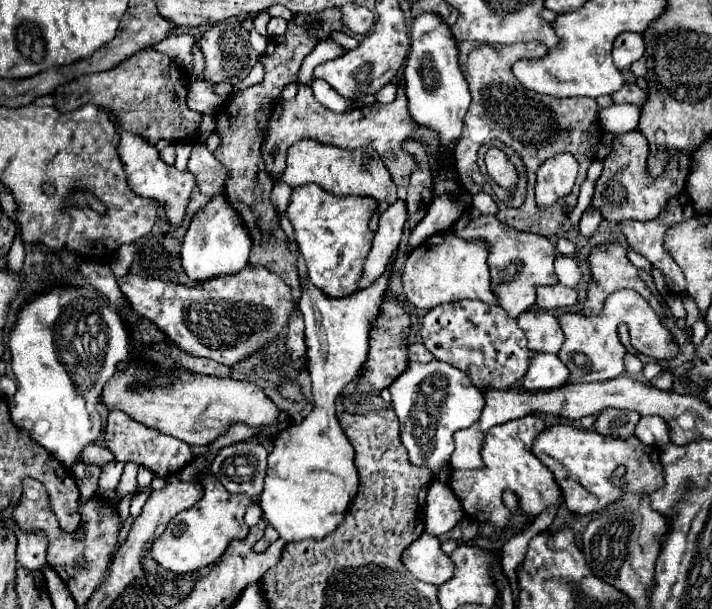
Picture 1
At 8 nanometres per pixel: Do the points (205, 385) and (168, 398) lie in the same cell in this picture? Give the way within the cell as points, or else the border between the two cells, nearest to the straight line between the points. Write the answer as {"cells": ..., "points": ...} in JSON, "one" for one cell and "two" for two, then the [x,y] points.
{"cells":"one","points":[[186,391]]}

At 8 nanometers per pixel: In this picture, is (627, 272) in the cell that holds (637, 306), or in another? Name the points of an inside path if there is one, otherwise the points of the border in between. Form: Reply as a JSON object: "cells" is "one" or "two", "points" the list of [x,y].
{"cells":"two","points":[[613,292],[623,289],[638,292],[642,298],[648,301],[648,304],[656,314]]}

